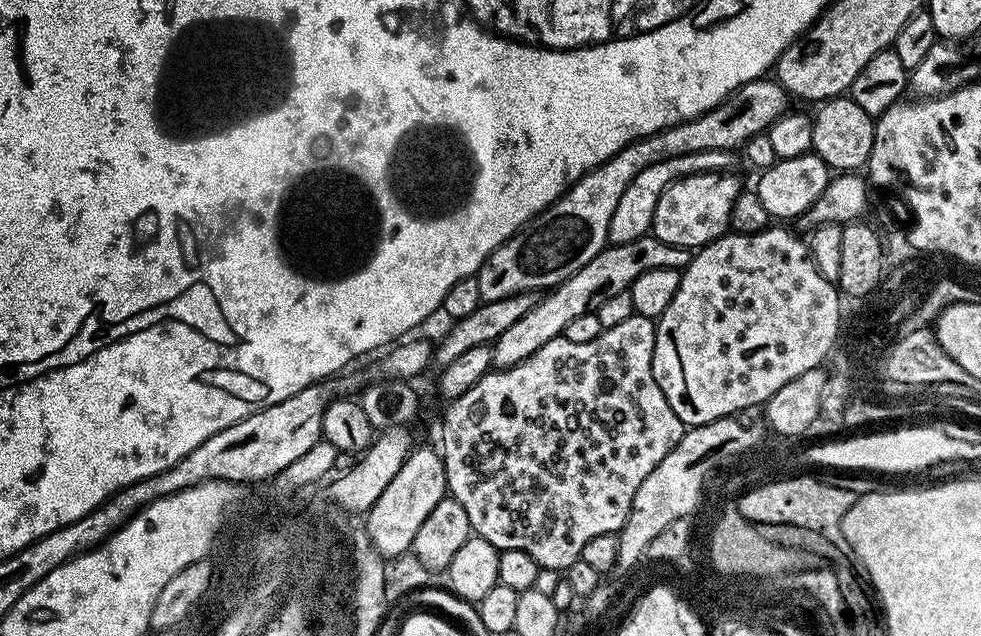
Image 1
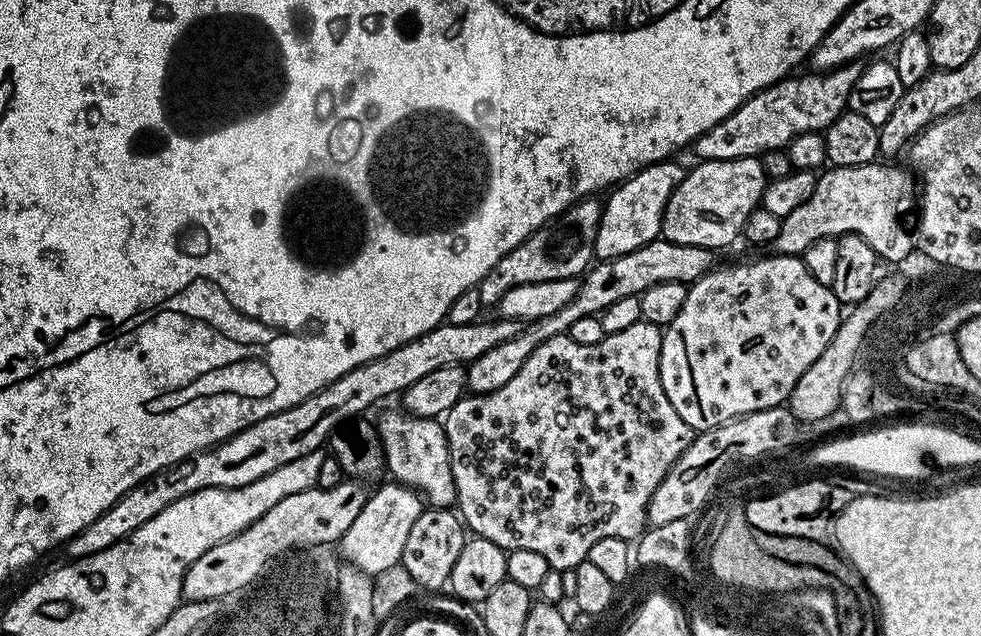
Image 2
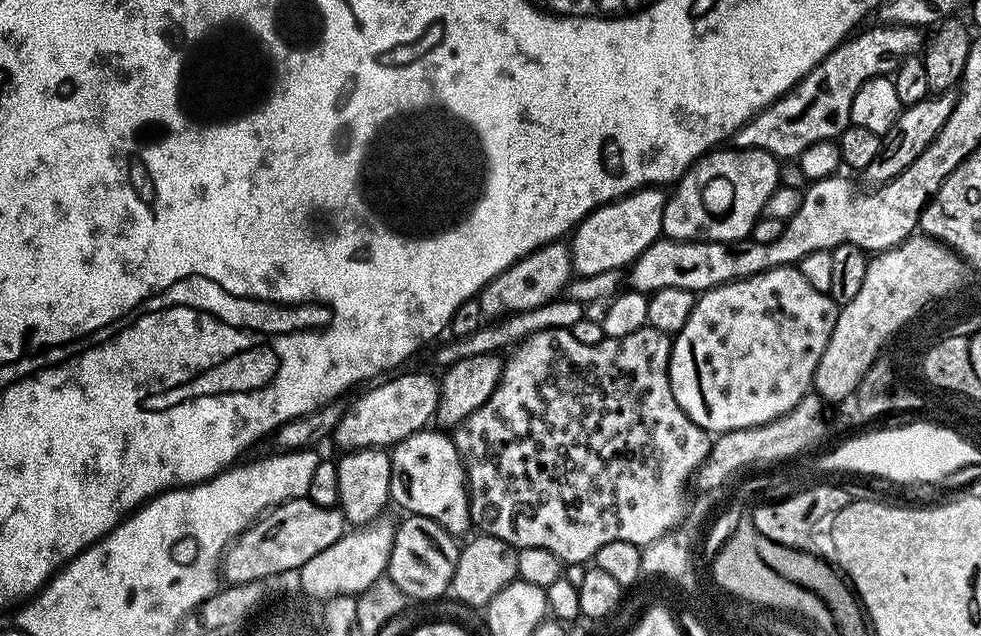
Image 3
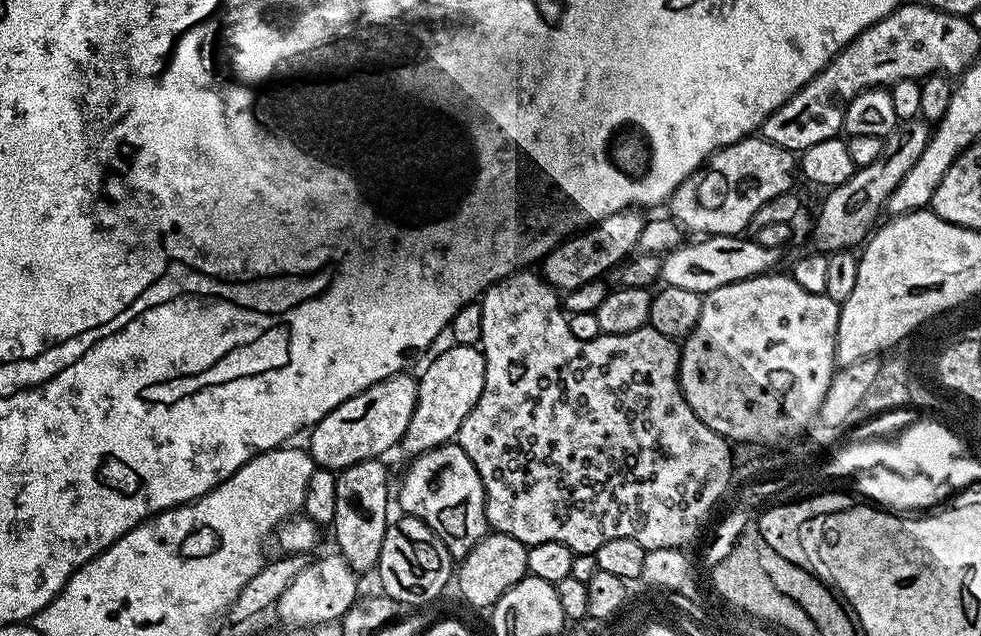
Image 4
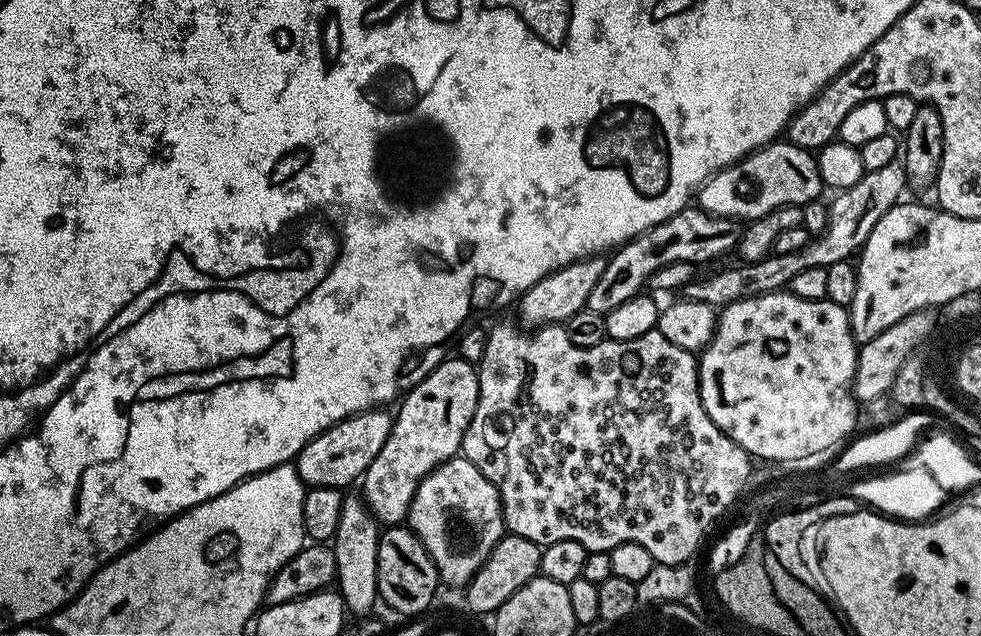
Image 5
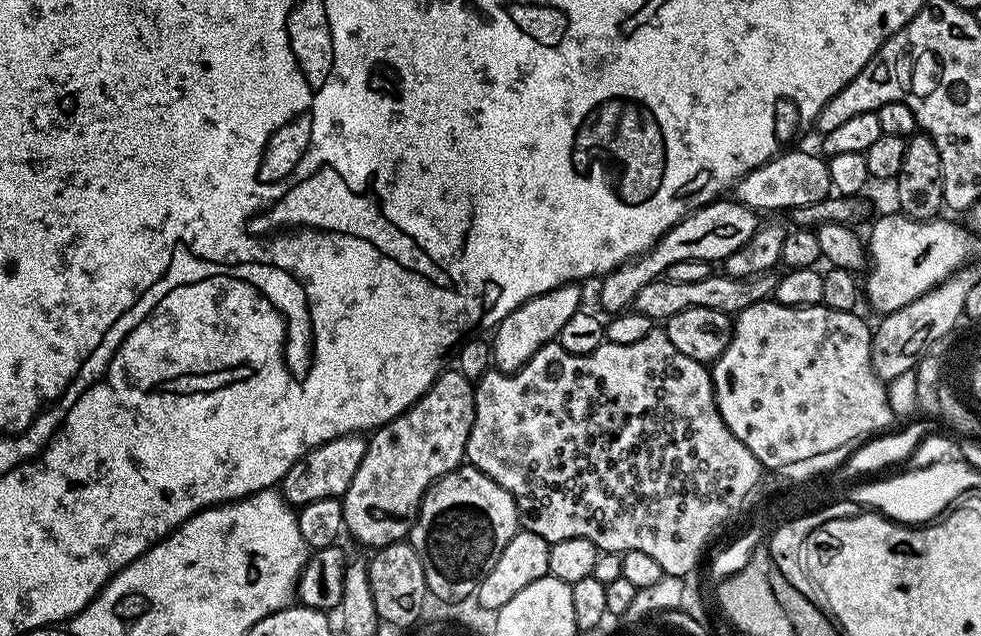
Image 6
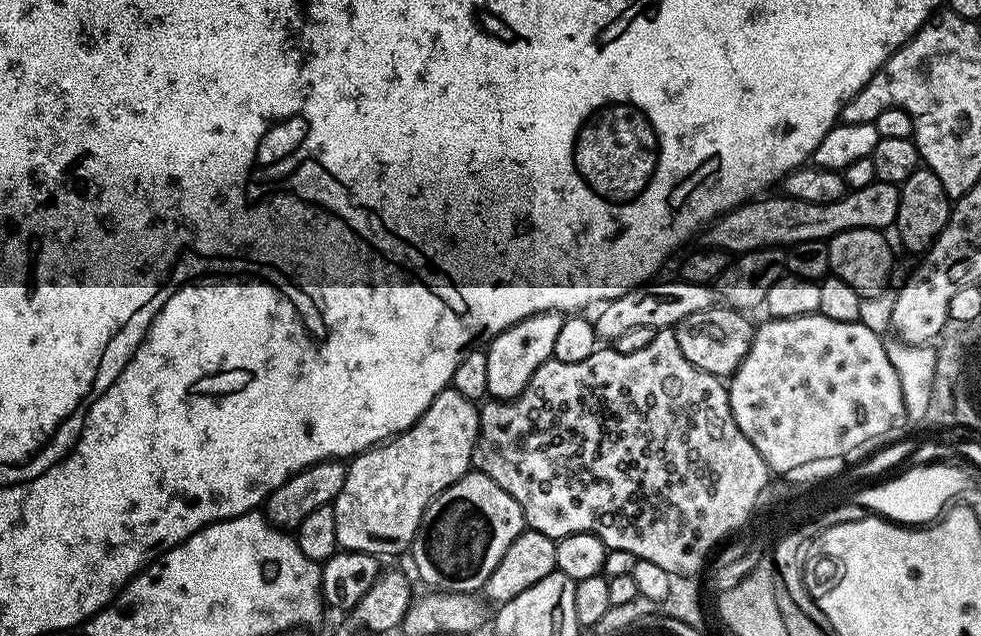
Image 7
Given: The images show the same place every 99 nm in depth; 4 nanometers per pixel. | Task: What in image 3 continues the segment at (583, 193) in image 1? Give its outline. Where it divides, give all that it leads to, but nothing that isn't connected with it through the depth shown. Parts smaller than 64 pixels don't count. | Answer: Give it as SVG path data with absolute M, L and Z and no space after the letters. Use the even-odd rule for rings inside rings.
M881 23L875 27L849 35L791 90L746 121L730 137L731 143L737 148L766 150L771 156L785 162L800 157L802 150L806 150L806 146L814 146L814 142L836 140L841 136L848 129L850 106L862 82L875 76L888 76L907 56L917 55L922 48L922 32L919 28ZM567 243L544 244L536 252L523 256L517 264L511 264L501 276L495 276L480 293L478 299L485 317L499 318L505 314L525 312L545 299L540 287L543 284L560 284L573 279L572 250Z

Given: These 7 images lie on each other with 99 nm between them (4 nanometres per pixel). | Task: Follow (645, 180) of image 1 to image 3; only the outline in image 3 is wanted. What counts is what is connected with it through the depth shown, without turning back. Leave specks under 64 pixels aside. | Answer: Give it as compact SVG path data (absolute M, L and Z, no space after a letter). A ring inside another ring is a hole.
M649 186L589 212L570 236L573 273L589 276L602 274L606 270L627 269L655 240L661 239L665 199L663 187Z

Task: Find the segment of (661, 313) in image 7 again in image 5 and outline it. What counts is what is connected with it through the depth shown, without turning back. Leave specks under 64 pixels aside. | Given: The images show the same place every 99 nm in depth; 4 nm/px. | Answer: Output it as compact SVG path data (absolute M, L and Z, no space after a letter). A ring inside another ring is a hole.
M895 162L882 166L882 170L865 172L861 180L854 182L854 186L833 195L836 197L827 205L828 225L820 236L809 239L802 250L794 250L794 254L773 254L749 264L736 262L733 268L726 268L706 280L693 279L692 283L682 289L683 299L706 302L710 307L719 310L742 298L783 292L802 270L829 268L834 266L834 262L852 260L864 247L866 238L870 238L870 230L878 226L878 218L882 218L886 210L901 203L903 196L900 195L903 192L906 192L903 163Z

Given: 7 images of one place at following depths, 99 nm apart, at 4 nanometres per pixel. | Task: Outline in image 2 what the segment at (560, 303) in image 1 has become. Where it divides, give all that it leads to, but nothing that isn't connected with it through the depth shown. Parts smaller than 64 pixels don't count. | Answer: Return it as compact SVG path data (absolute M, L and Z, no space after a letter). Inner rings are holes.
M657 238L646 246L638 246L638 250L630 250L630 254L622 254L622 258L610 258L593 263L580 280L580 292L574 298L574 302L570 302L570 306L558 310L558 314L550 314L550 318L529 323L514 338L502 342L502 346L494 346L494 350L486 350L482 358L467 365L467 391L472 394L483 394L506 386L506 382L510 382L510 378L514 378L514 374L522 370L526 358L534 354L538 345L555 336L565 335L568 328L574 326L574 322L578 322L578 318L597 315L614 302L618 302L618 298L639 296L640 293L650 290L650 286L658 286L658 282L682 282L691 286L698 278L712 271L712 256L714 252L711 248L682 246Z

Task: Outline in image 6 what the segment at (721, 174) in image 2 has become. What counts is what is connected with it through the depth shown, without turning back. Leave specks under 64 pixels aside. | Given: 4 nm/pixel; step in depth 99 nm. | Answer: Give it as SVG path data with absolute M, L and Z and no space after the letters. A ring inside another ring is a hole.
M792 150L781 151L762 166L747 172L741 180L737 180L734 185L735 199L739 200L741 204L745 204L747 208L755 208L757 213L765 214L764 212L780 212L783 208L785 210L805 208L811 204L822 202L833 195L830 170L827 159L823 155L817 154L815 151L813 151L814 153L788 151Z

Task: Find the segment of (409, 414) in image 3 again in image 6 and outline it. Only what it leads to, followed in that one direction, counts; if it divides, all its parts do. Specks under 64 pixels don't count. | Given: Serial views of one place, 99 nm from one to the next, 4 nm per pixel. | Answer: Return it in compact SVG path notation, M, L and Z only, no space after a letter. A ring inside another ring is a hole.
M353 434L339 436L322 446L312 448L286 470L284 479L278 488L285 500L293 506L303 506L310 502L318 502L322 498L340 500L350 490L350 482L354 482L354 474L358 474L358 466L362 466L362 458L366 454L367 439L363 435Z

